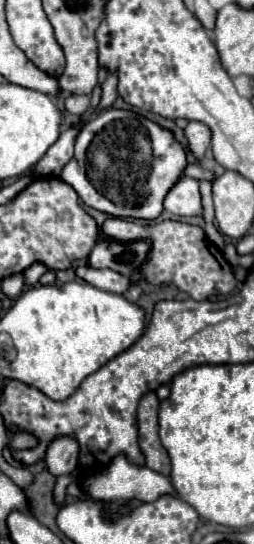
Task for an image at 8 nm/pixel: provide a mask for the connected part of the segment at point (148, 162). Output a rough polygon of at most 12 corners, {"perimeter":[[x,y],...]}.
{"perimeter":[[105,109],[65,165],[81,201],[157,219],[187,153],[169,129]]}

